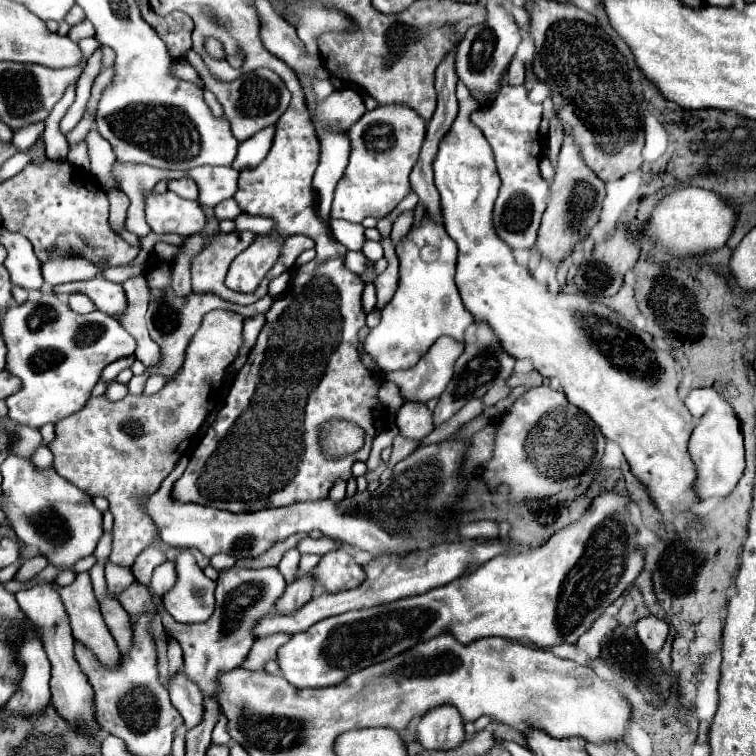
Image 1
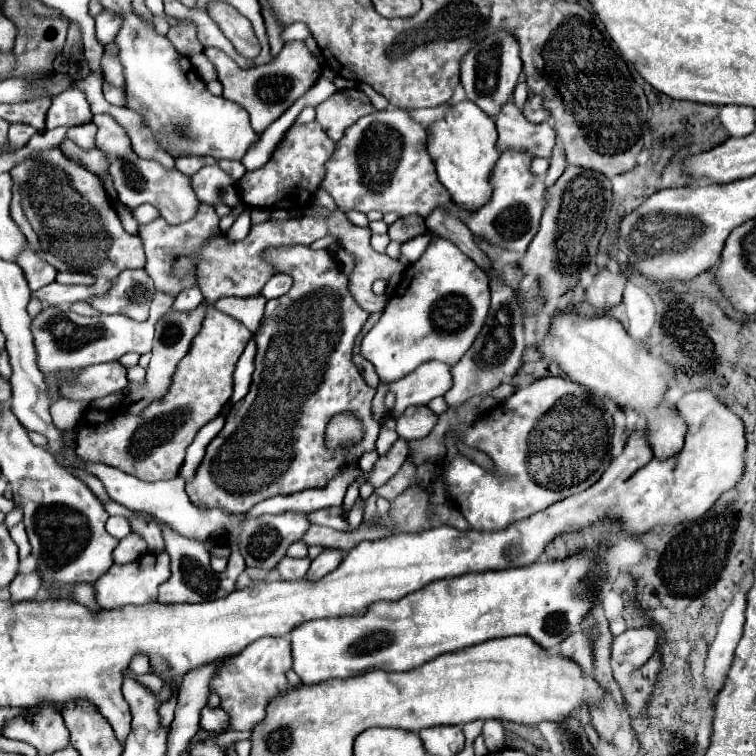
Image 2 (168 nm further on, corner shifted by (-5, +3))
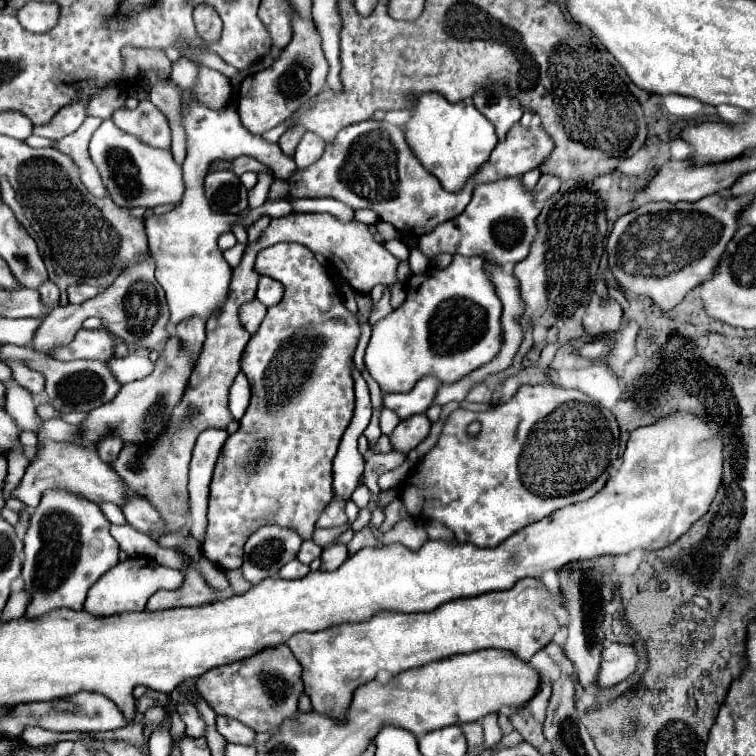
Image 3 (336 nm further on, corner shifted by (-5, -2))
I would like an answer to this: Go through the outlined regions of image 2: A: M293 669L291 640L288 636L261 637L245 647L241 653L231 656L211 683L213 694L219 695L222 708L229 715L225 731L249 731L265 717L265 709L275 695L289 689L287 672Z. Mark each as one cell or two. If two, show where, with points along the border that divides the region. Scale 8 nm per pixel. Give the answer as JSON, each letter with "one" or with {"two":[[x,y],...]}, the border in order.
{"A":"one"}

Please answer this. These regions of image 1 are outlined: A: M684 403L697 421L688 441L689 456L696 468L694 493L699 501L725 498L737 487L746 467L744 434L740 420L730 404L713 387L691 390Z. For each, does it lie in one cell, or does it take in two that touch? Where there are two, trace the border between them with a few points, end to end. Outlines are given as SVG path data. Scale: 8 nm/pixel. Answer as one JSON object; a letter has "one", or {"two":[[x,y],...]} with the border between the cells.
{"A":"one"}

